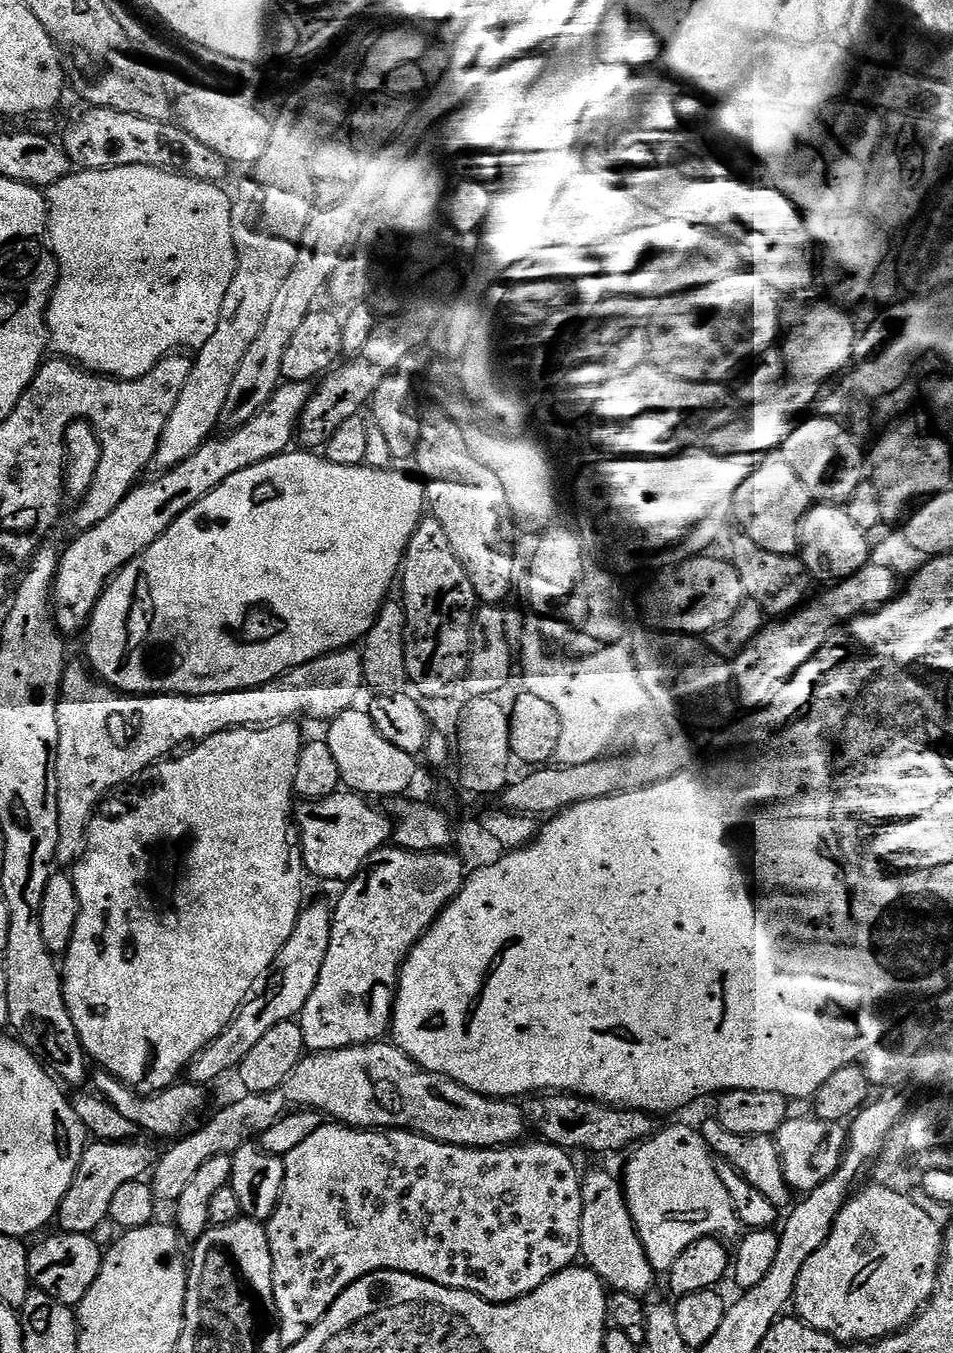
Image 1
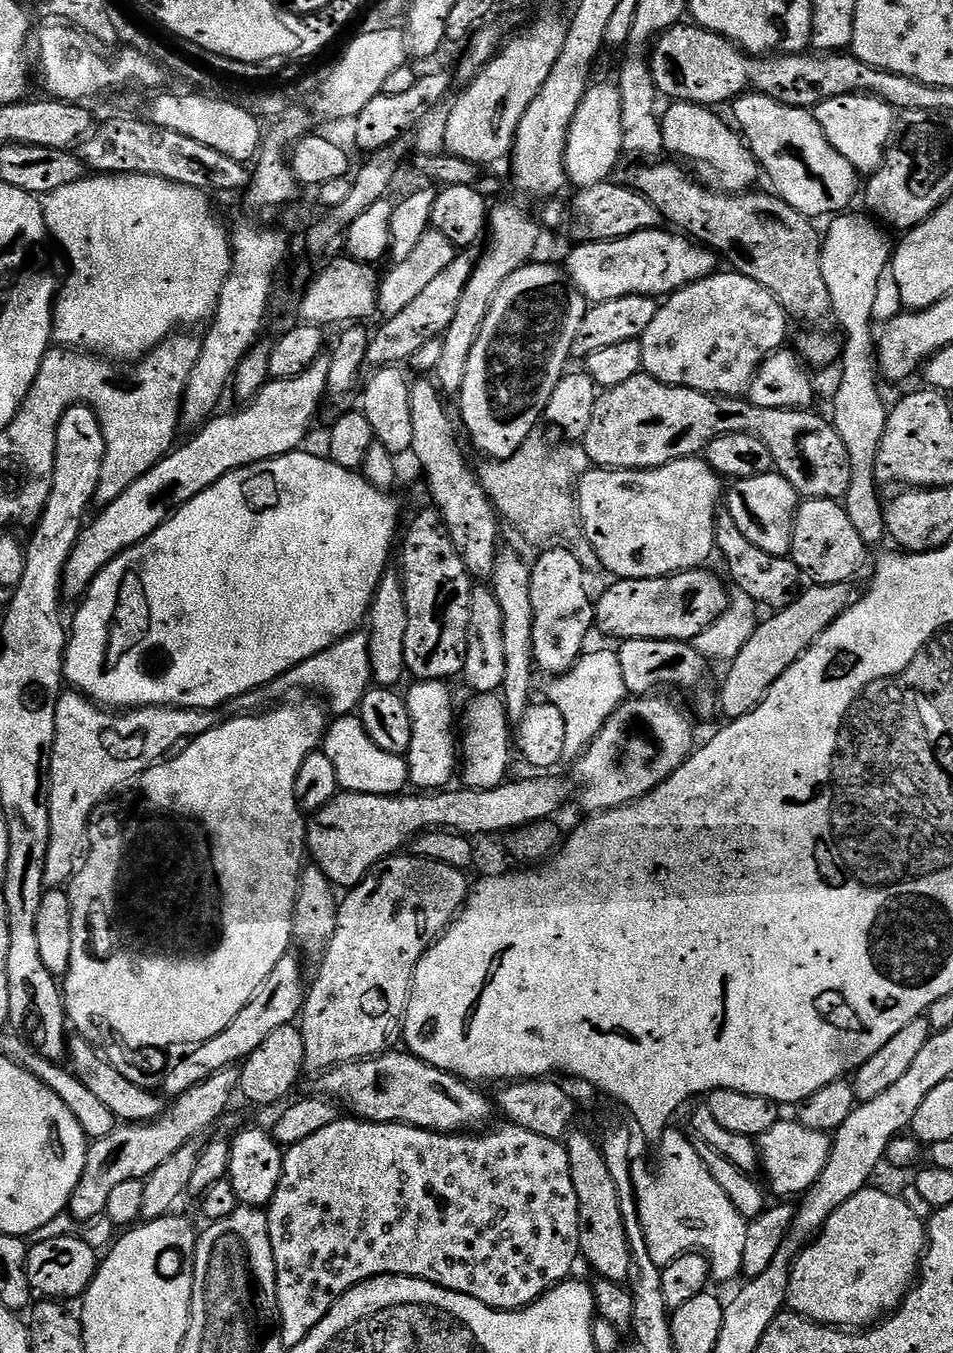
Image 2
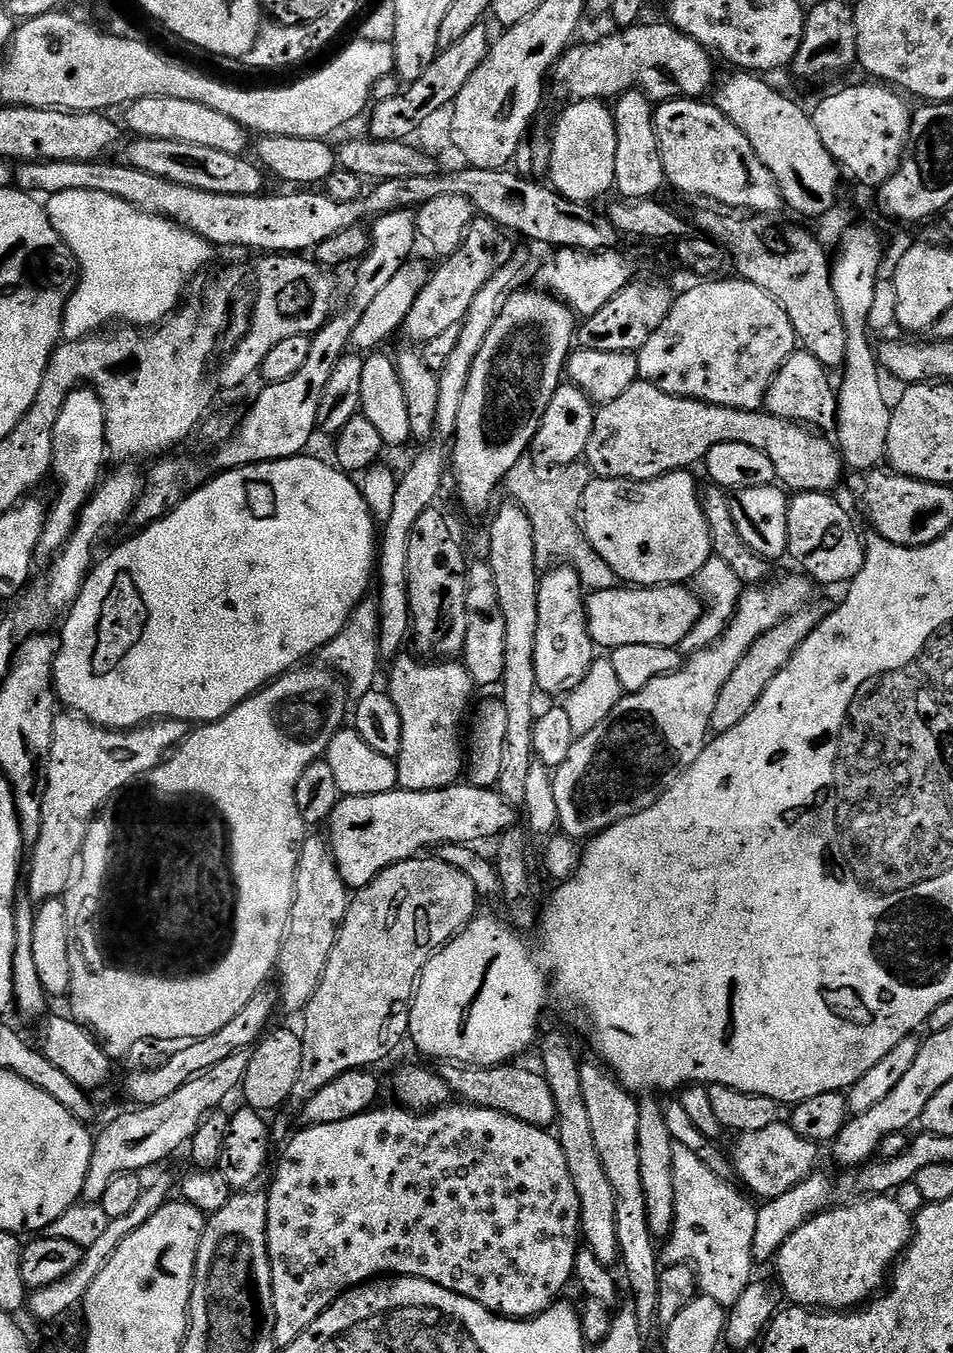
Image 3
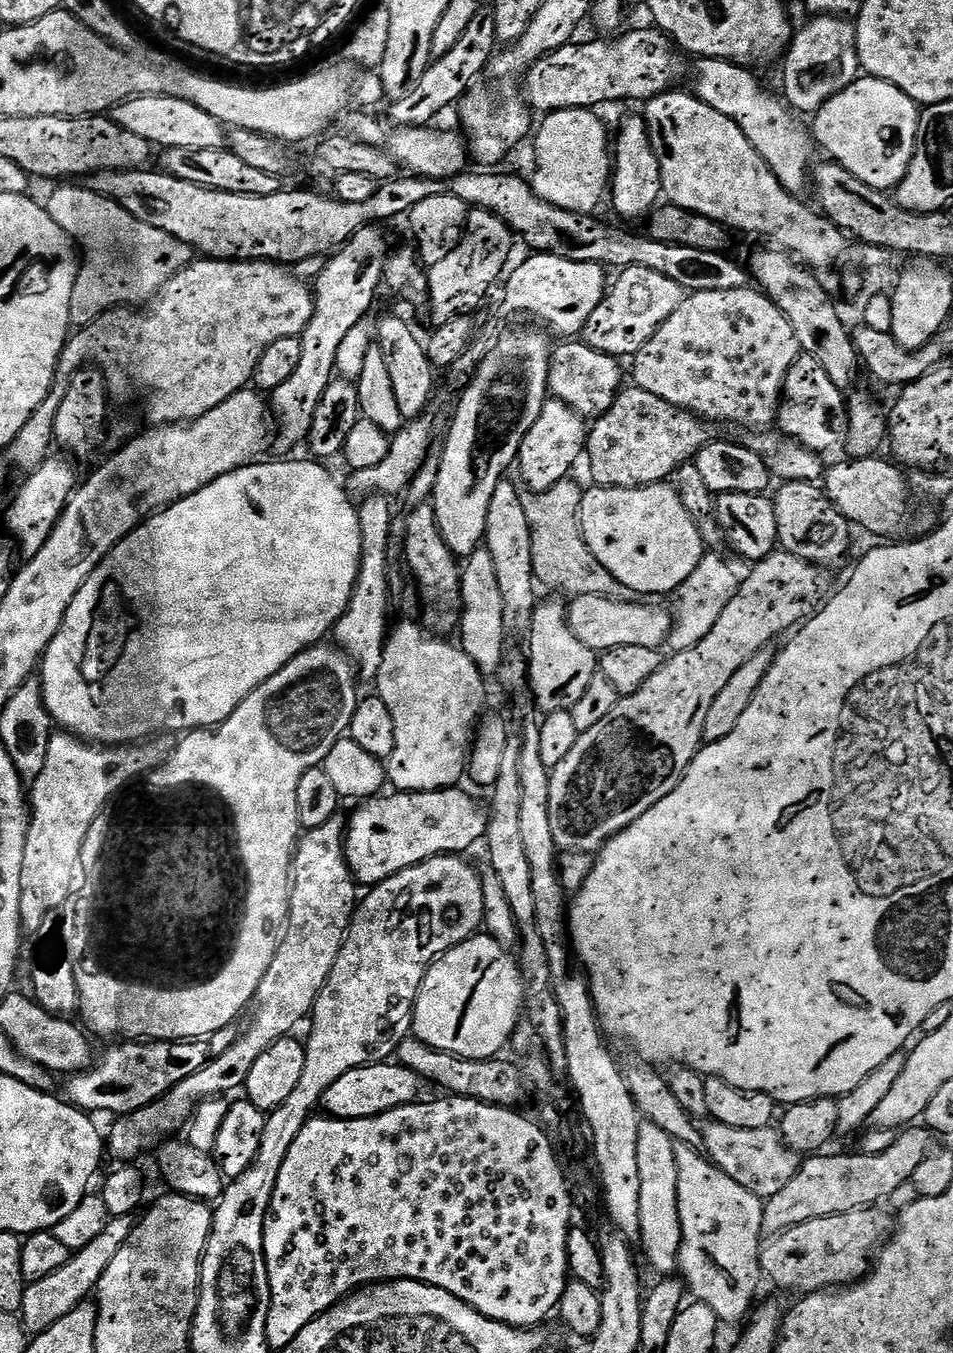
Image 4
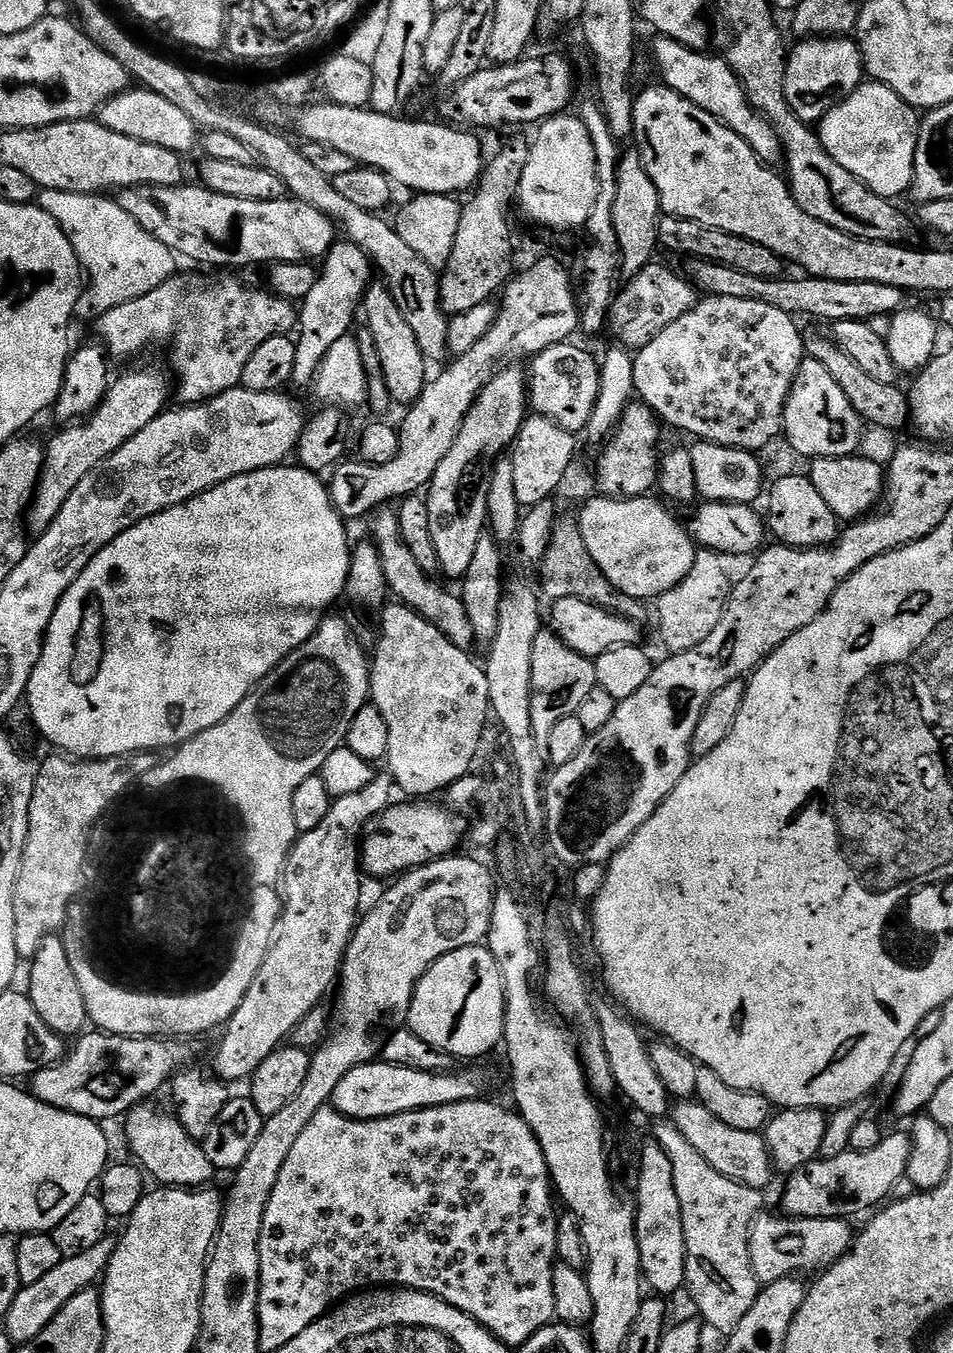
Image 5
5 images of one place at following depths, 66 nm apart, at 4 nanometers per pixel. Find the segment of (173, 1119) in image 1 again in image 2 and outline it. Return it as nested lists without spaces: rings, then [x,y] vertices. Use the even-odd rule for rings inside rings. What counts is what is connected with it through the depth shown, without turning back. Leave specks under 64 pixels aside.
[[[76,1034],[68,1041],[68,1051],[70,1053],[70,1070],[82,1082],[82,1086],[90,1089],[90,1094],[95,1094],[102,1103],[114,1114],[117,1121],[126,1124],[151,1124],[160,1119],[166,1111],[166,1100],[159,1091],[147,1092],[137,1081],[128,1080],[126,1074],[122,1074],[114,1065],[106,1059],[99,1048],[96,1048]]]

